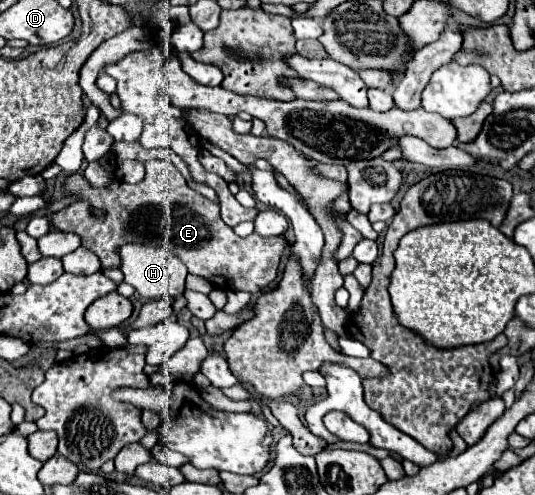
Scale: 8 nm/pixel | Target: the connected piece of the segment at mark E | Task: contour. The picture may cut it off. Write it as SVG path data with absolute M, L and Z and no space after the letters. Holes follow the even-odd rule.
M152 159L144 163L146 177L140 183L126 183L120 179L114 179L106 187L92 187L90 181L80 175L72 173L64 181L64 191L68 197L74 197L76 203L70 203L68 207L52 213L52 225L60 231L72 231L82 237L82 247L98 255L102 269L120 269L120 245L126 243L148 243L156 247L172 247L172 251L180 257L180 261L190 269L190 273L196 273L204 279L208 279L212 285L220 285L220 289L226 291L246 291L246 293L262 293L278 275L278 265L284 255L284 251L290 247L290 243L284 237L260 237L256 233L248 237L238 237L232 227L228 227L218 211L218 205L190 189L184 181L184 177L176 171L176 167L168 161ZM90 207L100 207L106 211L106 217L100 221L90 215Z

